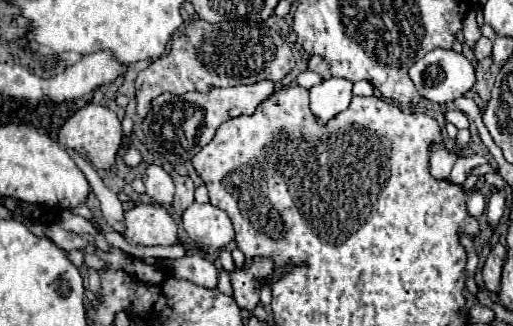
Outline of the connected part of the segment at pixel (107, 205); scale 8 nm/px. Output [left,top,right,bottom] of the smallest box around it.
[67,151,125,233]

